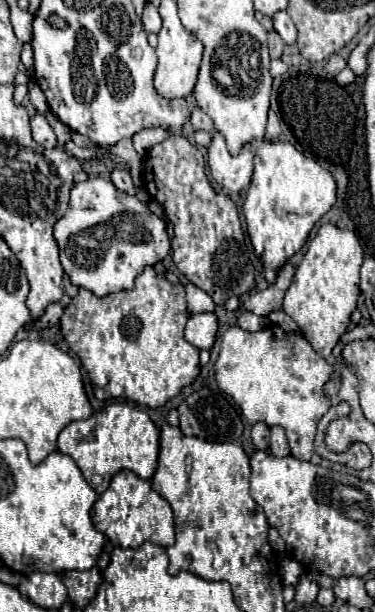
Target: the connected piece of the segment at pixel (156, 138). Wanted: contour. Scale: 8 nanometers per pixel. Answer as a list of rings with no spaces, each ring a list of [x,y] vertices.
[[[154,127],[154,129],[142,129],[138,131],[132,141],[134,141],[134,149],[140,153],[140,155],[146,155],[148,149],[152,149],[154,145],[162,143],[168,139],[168,131],[166,129],[160,129],[160,127]]]

